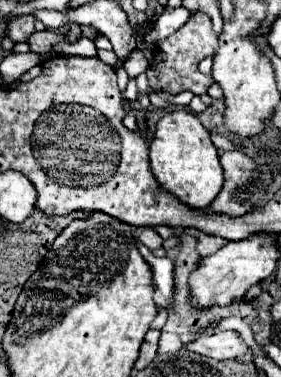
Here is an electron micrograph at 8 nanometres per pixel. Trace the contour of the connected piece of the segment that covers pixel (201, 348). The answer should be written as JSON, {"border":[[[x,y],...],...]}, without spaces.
{"border":[[[216,332],[212,336],[202,336],[198,340],[188,342],[184,348],[190,352],[196,352],[196,354],[214,358],[214,360],[244,356],[248,350],[234,332]]]}

